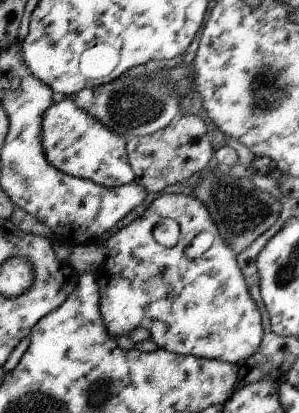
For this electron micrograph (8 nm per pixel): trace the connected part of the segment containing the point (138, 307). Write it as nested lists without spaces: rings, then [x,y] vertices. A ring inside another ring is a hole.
[[[162,193],[146,208],[142,216],[114,232],[107,239],[106,248],[108,254],[94,275],[100,287],[99,309],[107,324],[107,331],[114,338],[122,334],[128,335],[132,329],[142,328],[150,332],[152,340],[160,349],[177,355],[196,355],[236,364],[247,361],[259,349],[263,339],[261,312],[252,298],[250,287],[238,263],[238,254],[220,236],[206,206],[194,196]],[[166,217],[176,220],[180,227],[178,243],[172,248],[160,245],[152,235],[158,222]],[[196,236],[202,236],[200,248],[208,246],[208,242],[210,248],[202,256],[190,258],[186,254],[186,246],[194,246]]]

